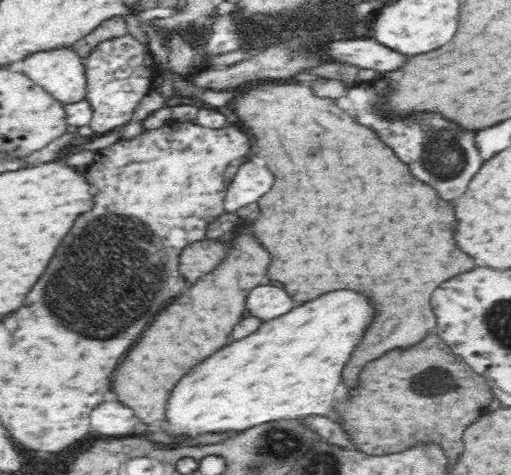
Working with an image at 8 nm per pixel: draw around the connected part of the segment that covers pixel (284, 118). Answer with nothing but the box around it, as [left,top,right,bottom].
[231,81,475,383]

